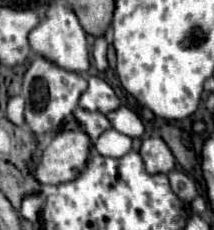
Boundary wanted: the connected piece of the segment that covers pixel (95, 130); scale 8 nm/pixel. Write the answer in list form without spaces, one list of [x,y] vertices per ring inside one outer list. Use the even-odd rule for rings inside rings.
[[[78,108],[77,113],[74,113],[74,117],[76,117],[76,121],[78,121],[80,125],[84,125],[86,133],[90,135],[92,141],[94,141],[102,131],[110,129],[110,123],[106,125],[106,116],[100,112],[90,112]]]

